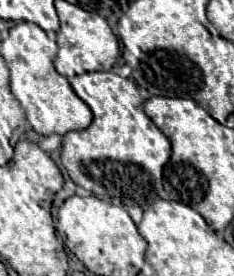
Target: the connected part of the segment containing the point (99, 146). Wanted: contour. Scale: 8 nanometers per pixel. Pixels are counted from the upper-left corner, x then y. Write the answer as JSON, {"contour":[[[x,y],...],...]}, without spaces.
{"contour":[[[97,71],[73,77],[71,87],[93,111],[93,123],[87,129],[63,135],[61,163],[71,181],[125,207],[149,207],[163,189],[163,167],[169,161],[171,143],[145,115],[137,85],[113,71]]]}

